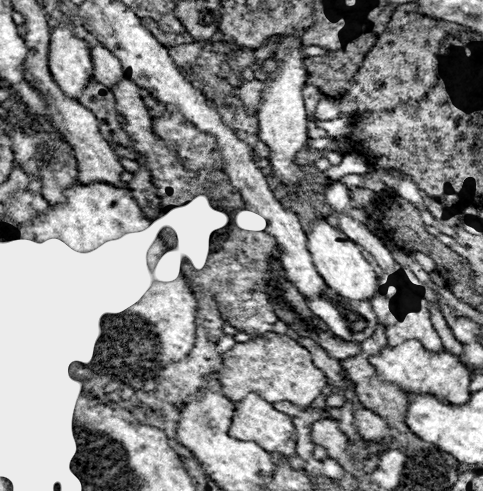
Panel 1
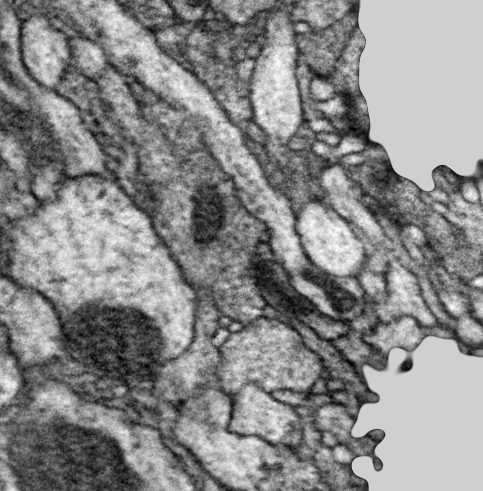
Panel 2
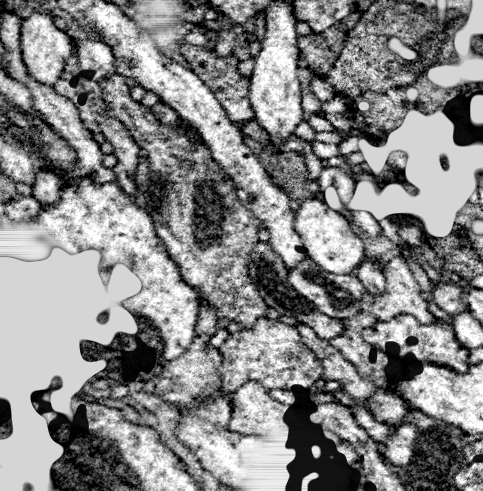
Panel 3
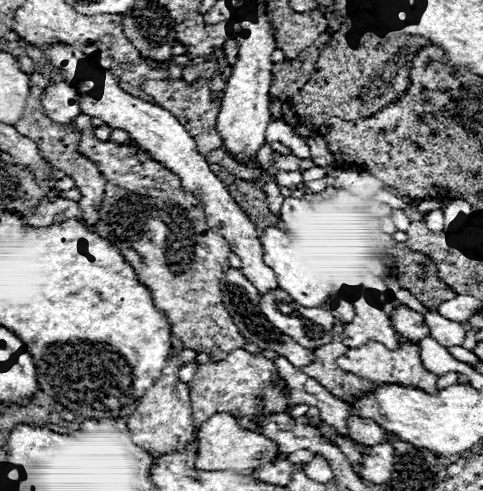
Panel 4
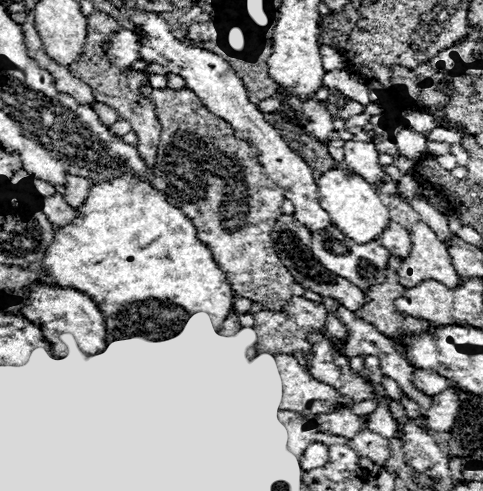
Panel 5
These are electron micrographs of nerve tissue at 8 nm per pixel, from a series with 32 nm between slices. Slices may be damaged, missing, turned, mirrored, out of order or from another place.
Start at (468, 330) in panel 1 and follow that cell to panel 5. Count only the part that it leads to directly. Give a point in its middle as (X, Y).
(470, 261)

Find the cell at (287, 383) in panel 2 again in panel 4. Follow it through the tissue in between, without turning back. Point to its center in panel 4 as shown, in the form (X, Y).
(236, 384)

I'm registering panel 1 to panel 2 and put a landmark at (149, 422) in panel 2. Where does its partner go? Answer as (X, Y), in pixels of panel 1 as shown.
(155, 423)

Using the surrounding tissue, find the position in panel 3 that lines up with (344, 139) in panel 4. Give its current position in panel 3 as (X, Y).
(381, 112)

